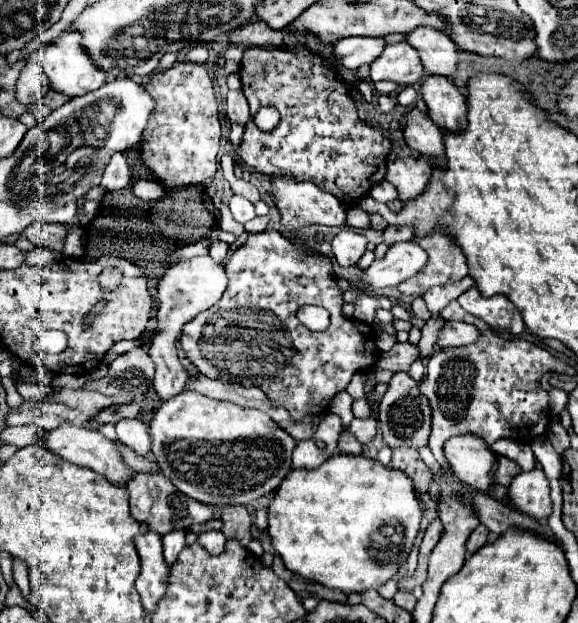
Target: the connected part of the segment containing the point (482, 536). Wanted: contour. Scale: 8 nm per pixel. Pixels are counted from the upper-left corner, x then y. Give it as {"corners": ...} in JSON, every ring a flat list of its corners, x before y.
{"corners":[[477,526,467,540,467,552,473,554,475,550,479,550,487,542,487,536,489,536,489,530,485,530,485,526]]}

